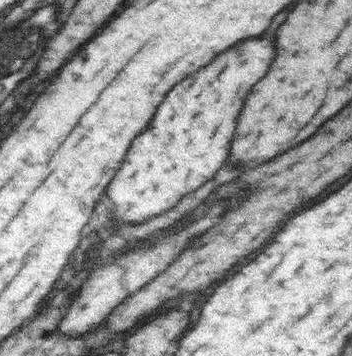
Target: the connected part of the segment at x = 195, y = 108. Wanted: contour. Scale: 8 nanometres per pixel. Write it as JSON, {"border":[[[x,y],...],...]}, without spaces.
{"border":[[[249,38],[213,58],[205,68],[179,82],[165,96],[147,130],[133,140],[127,158],[121,164],[121,170],[105,190],[105,196],[115,204],[117,222],[137,224],[145,218],[162,214],[175,207],[183,196],[195,192],[199,186],[213,178],[213,174],[223,166],[227,158],[231,136],[235,132],[235,120],[243,108],[243,100],[253,88],[253,84],[257,84],[257,80],[265,76],[271,62],[273,62],[273,40]]]}

